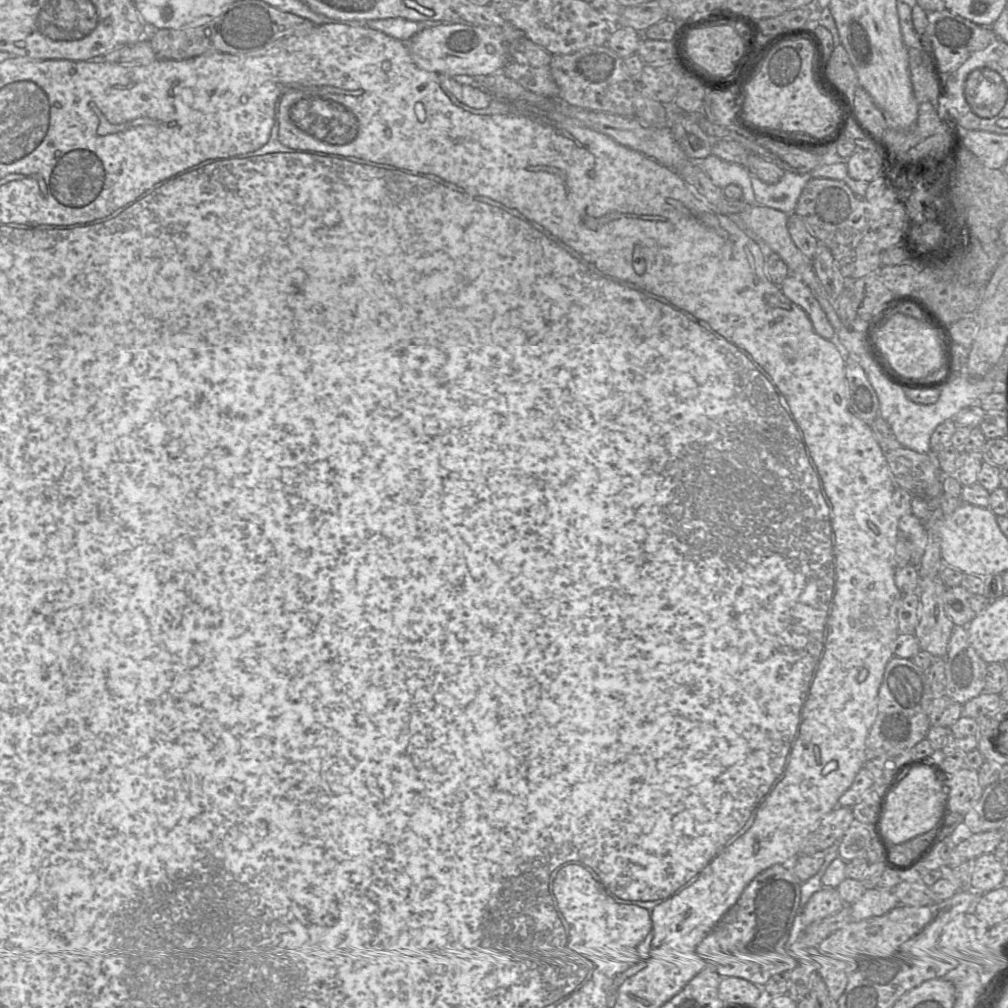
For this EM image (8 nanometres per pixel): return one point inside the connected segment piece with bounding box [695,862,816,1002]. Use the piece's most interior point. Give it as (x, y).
(749, 942)

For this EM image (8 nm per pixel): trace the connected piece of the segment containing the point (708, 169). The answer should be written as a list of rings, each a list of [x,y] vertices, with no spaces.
[[[714,155],[697,163],[700,163],[701,168],[716,186],[723,189],[728,185],[737,185],[742,190],[742,200],[749,205],[756,204],[752,189],[752,174],[747,168],[740,164],[726,162]]]

